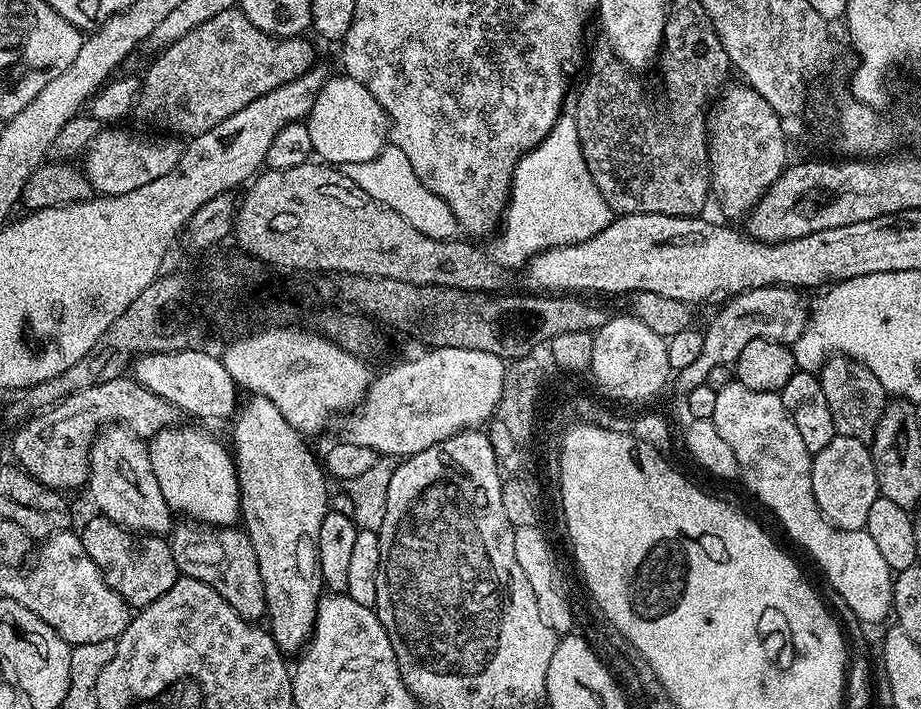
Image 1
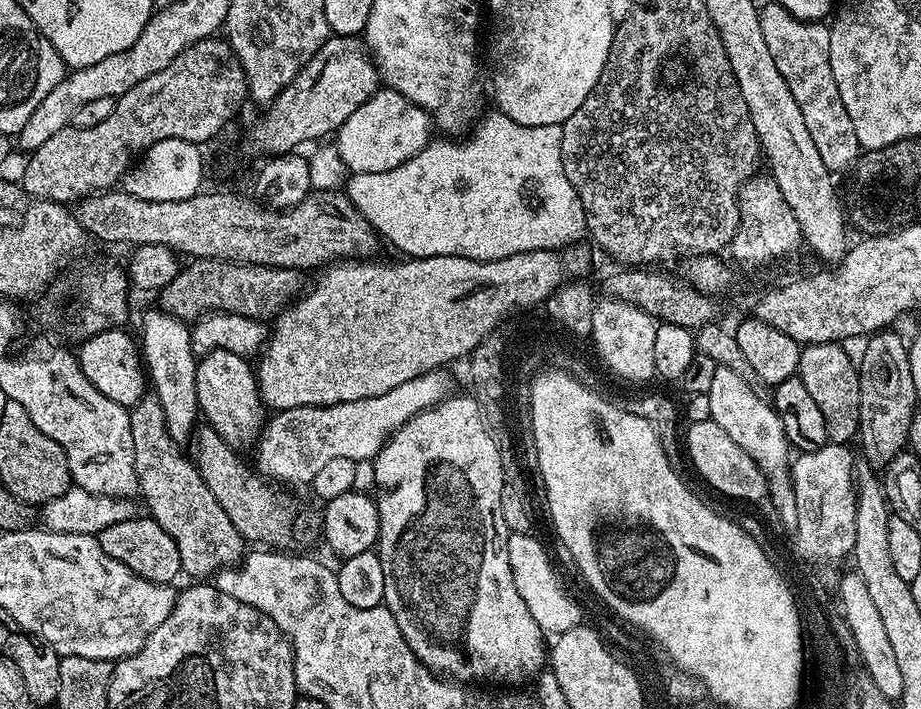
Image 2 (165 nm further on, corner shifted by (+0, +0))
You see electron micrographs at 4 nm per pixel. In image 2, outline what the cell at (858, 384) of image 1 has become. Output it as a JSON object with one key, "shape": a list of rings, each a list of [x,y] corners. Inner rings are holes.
{"shape":[[[843,343],[805,344],[800,350],[799,376],[806,390],[814,398],[814,403],[822,410],[822,418],[826,418],[826,434],[834,444],[851,445],[857,439],[860,430],[860,370],[855,359],[848,357]]]}

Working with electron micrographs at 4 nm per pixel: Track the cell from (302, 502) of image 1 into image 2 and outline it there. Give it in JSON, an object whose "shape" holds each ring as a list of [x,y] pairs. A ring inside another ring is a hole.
{"shape":[[[214,350],[199,357],[197,366],[197,398],[203,419],[223,438],[230,447],[244,450],[247,444],[255,445],[259,441],[266,423],[266,405],[260,396],[260,382],[251,364],[245,357],[230,354],[230,350]]]}

